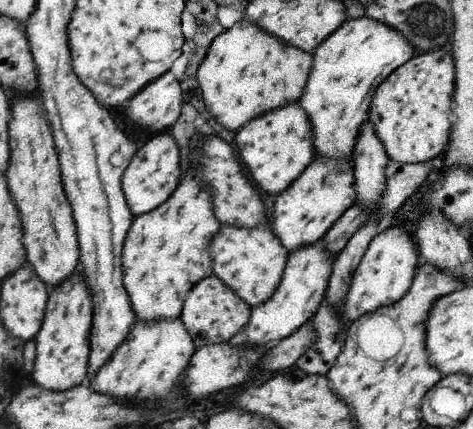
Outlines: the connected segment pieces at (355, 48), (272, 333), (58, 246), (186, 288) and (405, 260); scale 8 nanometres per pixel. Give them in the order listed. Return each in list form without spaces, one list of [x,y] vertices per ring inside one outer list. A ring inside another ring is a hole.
[[[363,16],[357,20],[347,18],[347,22],[311,54],[313,68],[309,72],[309,84],[305,84],[305,96],[301,96],[299,104],[307,112],[313,128],[315,158],[351,160],[361,128],[369,120],[369,106],[375,88],[397,68],[407,64],[415,56],[415,48],[399,30]]]
[[[317,240],[311,246],[293,250],[287,256],[285,272],[281,276],[281,284],[279,284],[277,292],[273,292],[273,296],[265,304],[251,308],[249,324],[245,330],[241,330],[235,344],[243,346],[243,342],[245,342],[249,346],[263,348],[263,346],[277,344],[277,342],[285,340],[287,336],[293,336],[293,332],[297,332],[305,322],[309,322],[317,314],[319,306],[325,302],[329,278],[333,272],[333,262],[335,262],[335,256],[327,252],[323,240]]]
[[[21,94],[15,98],[13,124],[9,124],[9,138],[11,136],[13,144],[9,144],[9,148],[13,148],[13,160],[9,160],[5,176],[9,176],[9,192],[13,192],[13,200],[17,200],[17,208],[21,208],[21,224],[25,224],[25,256],[33,272],[37,272],[45,284],[57,286],[77,266],[79,250],[71,208],[61,188],[51,132],[41,116],[39,102],[21,100]]]
[[[187,166],[181,184],[165,204],[133,218],[123,244],[123,284],[137,320],[151,322],[179,318],[193,286],[213,274],[211,242],[219,232],[221,222],[215,216],[213,196],[205,182],[199,180],[199,170]]]
[[[393,226],[383,230],[371,240],[361,264],[353,272],[347,298],[341,306],[343,314],[341,318],[355,322],[357,318],[367,316],[379,308],[389,308],[391,304],[397,304],[397,300],[401,300],[413,286],[415,274],[417,274],[417,252],[407,230],[403,226]]]

